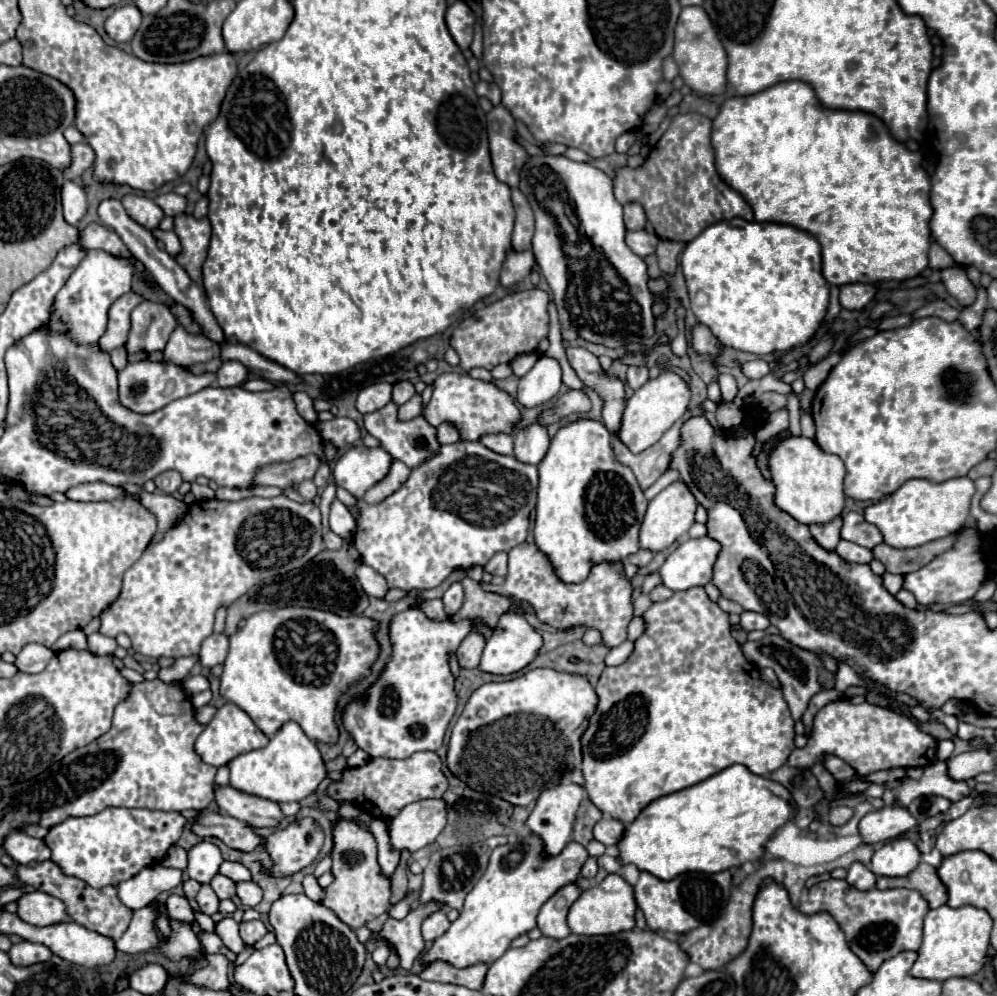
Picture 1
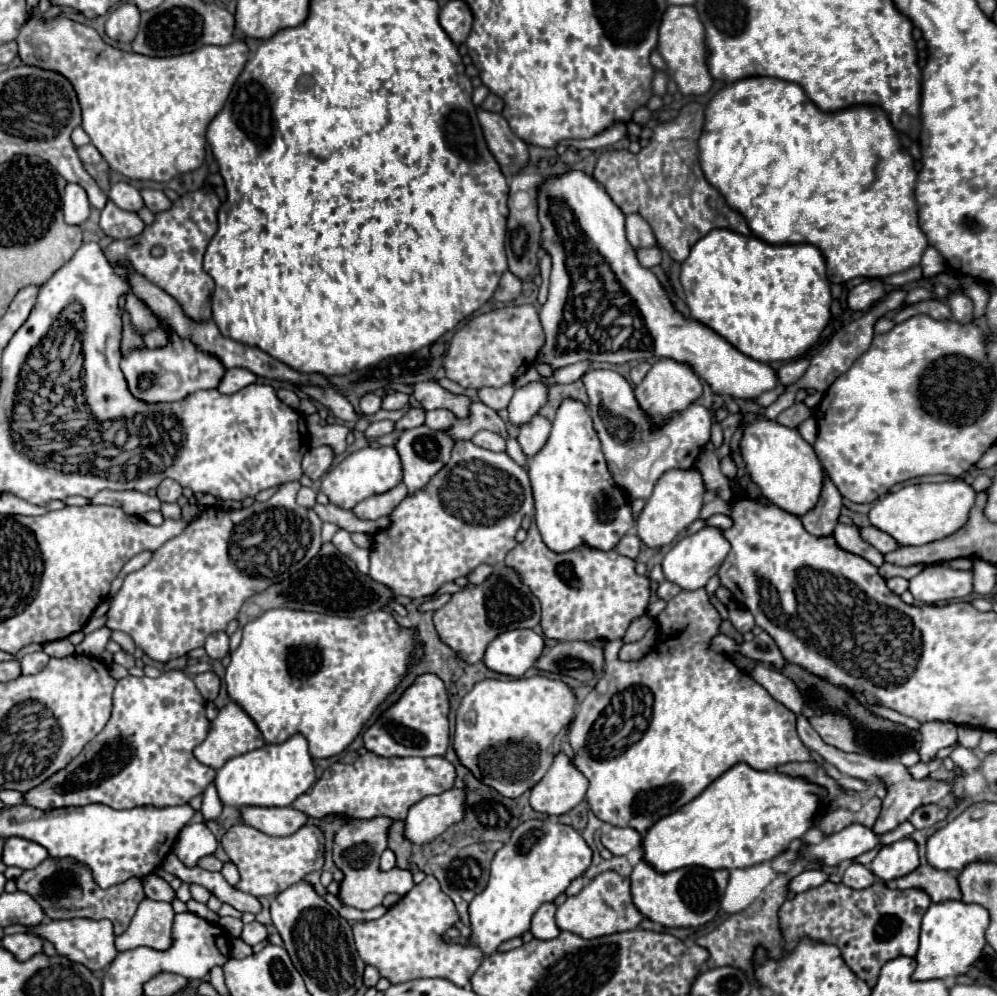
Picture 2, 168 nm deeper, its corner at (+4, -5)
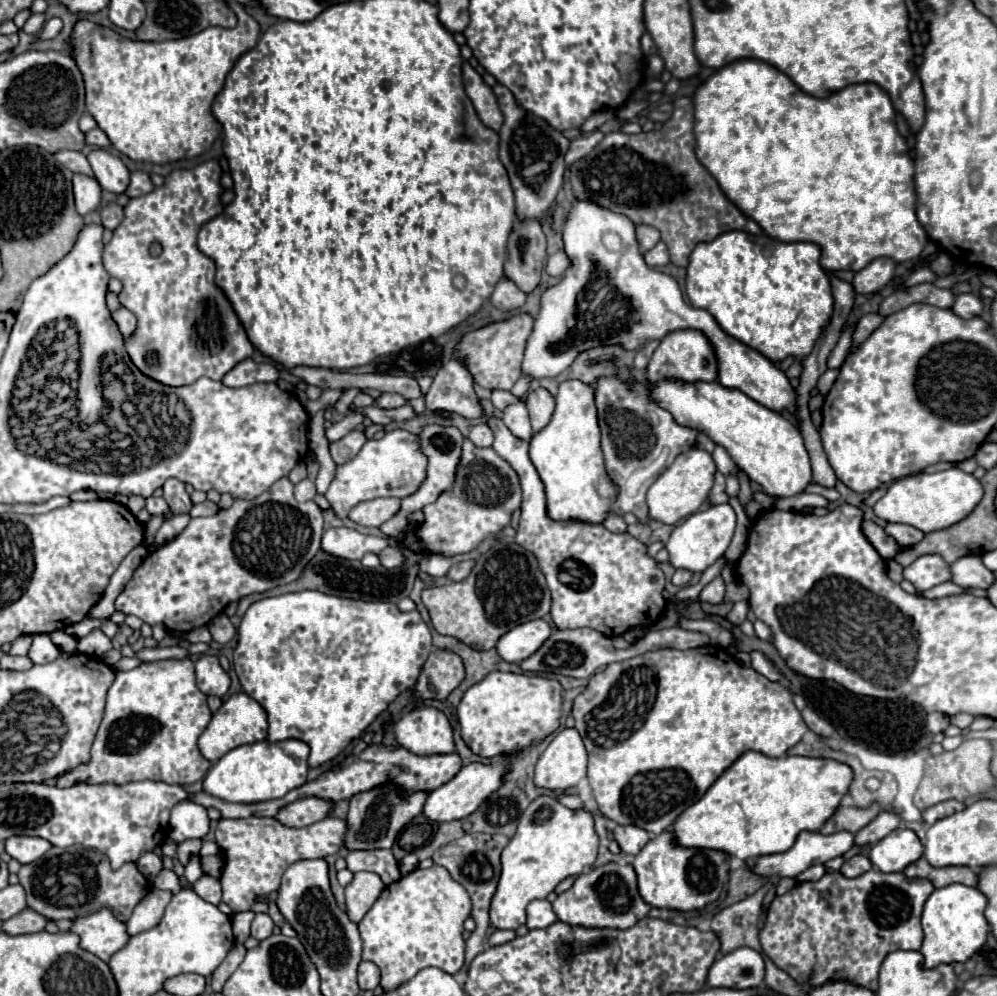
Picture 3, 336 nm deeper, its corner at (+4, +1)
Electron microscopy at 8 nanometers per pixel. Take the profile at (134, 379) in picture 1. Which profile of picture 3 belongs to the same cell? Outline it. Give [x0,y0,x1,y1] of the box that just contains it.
[104,160,254,386]

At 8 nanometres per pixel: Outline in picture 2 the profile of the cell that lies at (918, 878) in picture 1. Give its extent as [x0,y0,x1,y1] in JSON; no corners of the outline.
[886,864,962,902]

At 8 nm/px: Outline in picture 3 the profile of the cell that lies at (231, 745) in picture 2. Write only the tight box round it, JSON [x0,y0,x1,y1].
[198,692,268,762]

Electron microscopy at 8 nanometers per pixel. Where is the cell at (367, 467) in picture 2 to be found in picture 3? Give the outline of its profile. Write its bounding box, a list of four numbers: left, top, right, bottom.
[324,430,424,518]

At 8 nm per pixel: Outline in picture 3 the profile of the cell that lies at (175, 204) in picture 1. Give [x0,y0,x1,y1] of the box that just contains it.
[126,172,154,198]

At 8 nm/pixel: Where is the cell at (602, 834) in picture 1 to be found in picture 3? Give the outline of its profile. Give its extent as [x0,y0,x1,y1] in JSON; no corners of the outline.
[614,826,650,854]

